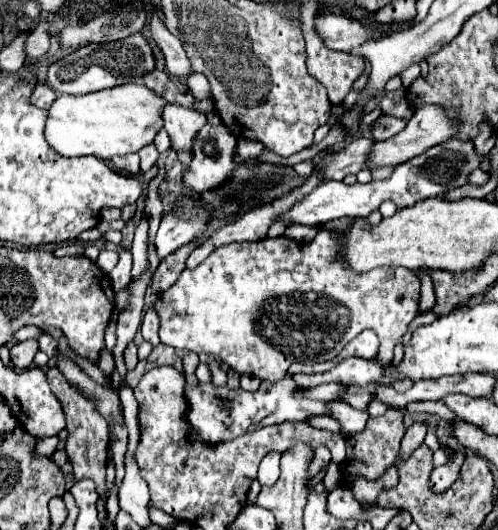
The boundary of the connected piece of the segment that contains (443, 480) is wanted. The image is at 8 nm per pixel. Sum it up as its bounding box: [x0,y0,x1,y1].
[431,451,465,493]

